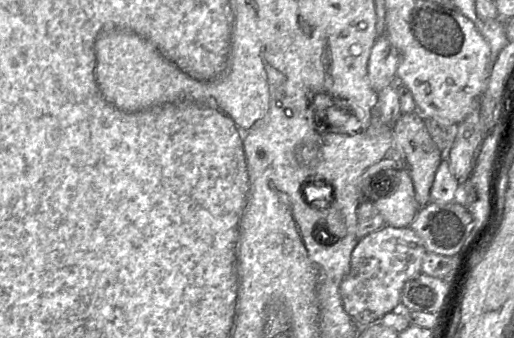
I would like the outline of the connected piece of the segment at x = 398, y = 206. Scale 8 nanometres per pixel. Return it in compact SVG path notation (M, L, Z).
M406 169L397 171L397 187L389 195L374 202L386 225L396 228L409 227L421 206L415 198L413 181Z

